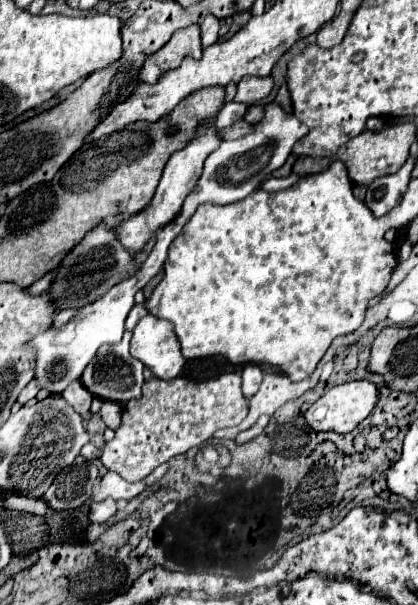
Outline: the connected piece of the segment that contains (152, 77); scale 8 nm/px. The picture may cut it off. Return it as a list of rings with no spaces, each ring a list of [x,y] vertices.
[[[197,24],[177,30],[159,52],[149,56],[143,64],[139,78],[145,84],[155,84],[165,72],[179,68],[179,64],[189,56],[197,58],[197,60],[201,56],[201,40],[199,40],[199,26]]]

